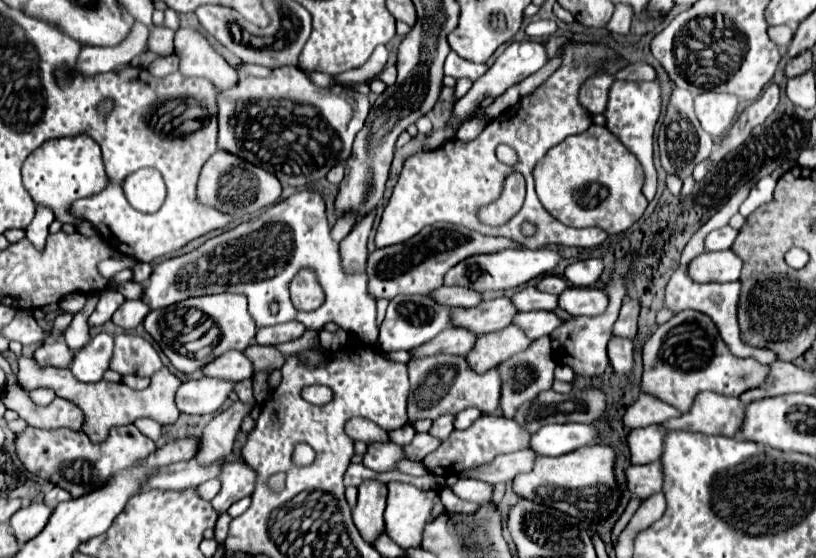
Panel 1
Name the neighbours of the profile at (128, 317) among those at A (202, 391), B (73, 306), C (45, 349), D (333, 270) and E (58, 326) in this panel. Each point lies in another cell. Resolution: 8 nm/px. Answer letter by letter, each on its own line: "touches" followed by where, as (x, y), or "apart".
A: apart
B: apart
C: apart
D: touches (146, 303)
E: apart

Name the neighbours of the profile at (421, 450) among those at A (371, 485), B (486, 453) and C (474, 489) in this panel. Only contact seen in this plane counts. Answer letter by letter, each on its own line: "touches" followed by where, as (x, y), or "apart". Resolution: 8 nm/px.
A: apart
B: touches (433, 451)
C: apart

